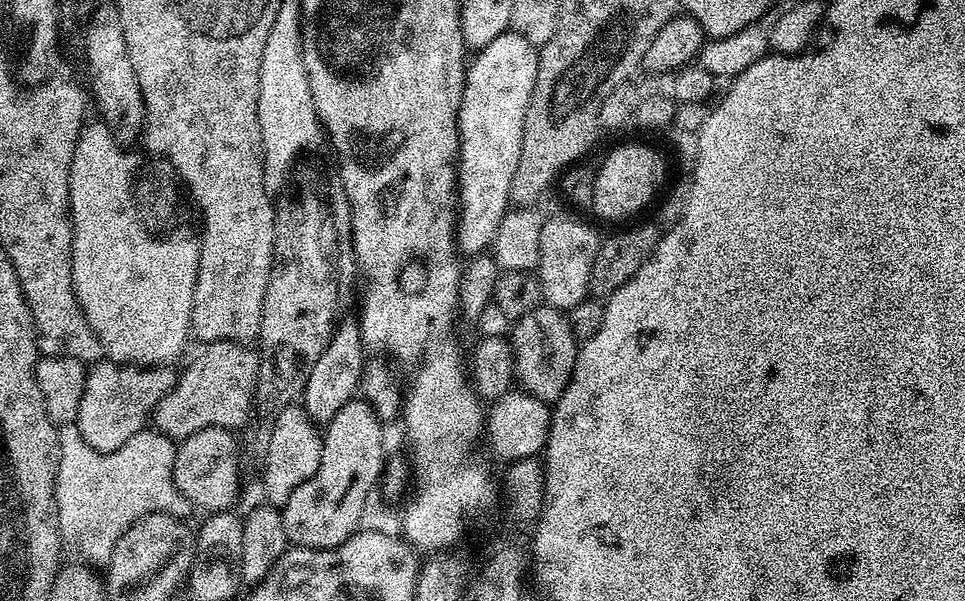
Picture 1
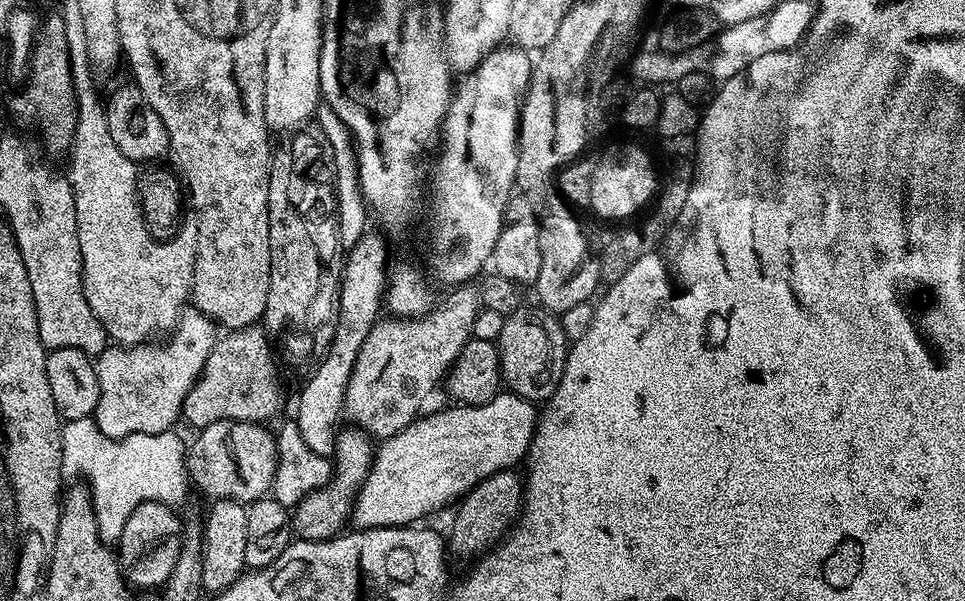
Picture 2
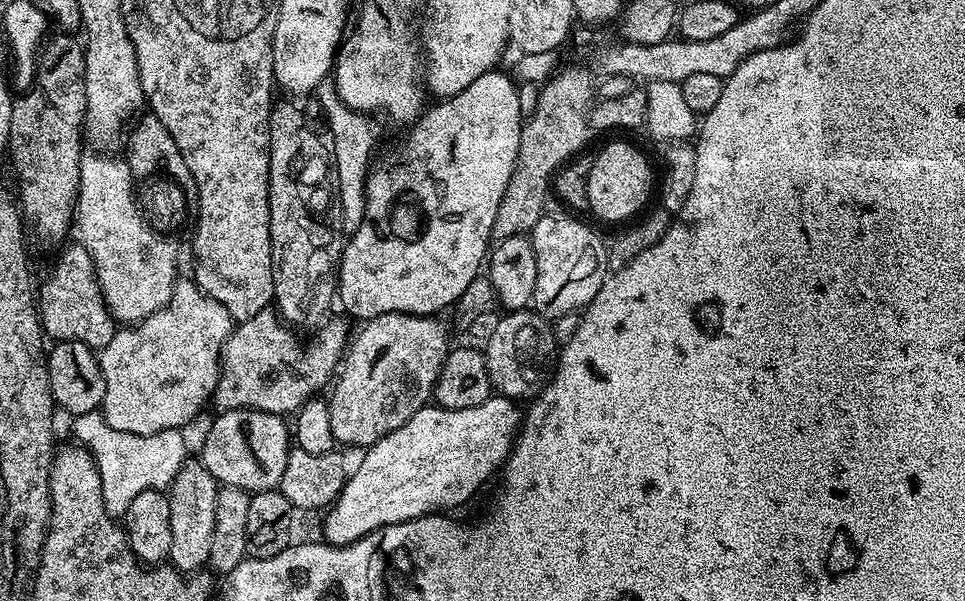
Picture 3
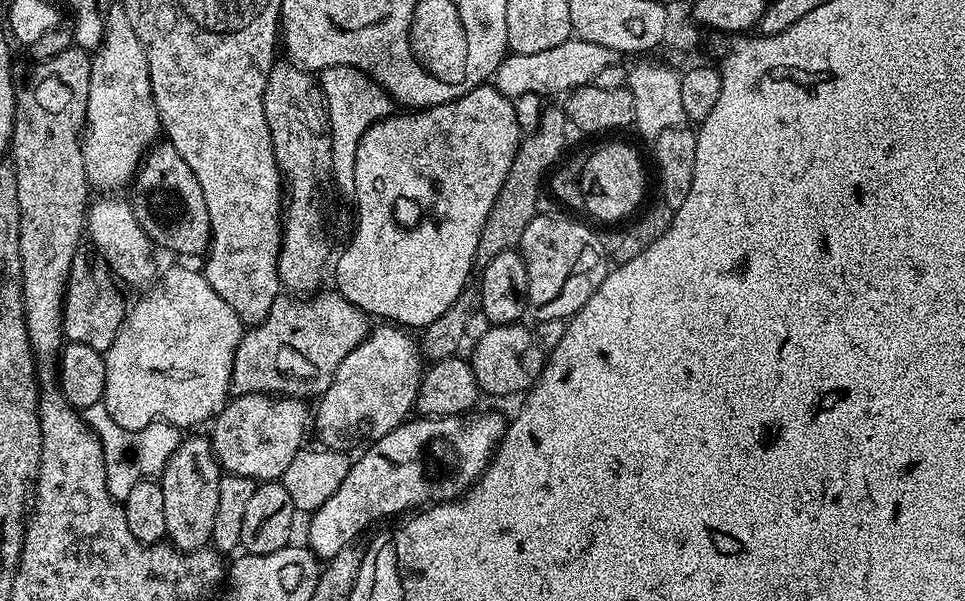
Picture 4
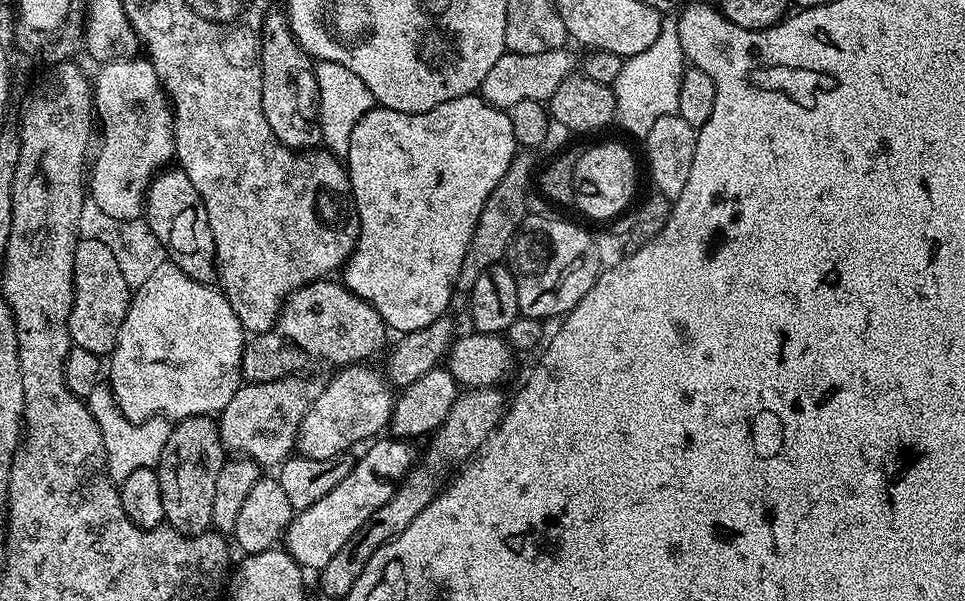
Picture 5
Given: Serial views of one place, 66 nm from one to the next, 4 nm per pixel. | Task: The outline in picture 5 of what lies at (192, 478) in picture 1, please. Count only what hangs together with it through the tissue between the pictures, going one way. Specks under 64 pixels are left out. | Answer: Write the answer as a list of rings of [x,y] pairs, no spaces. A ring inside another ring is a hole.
[[[307,375],[283,376],[280,380],[241,383],[240,389],[230,398],[230,403],[219,413],[220,441],[229,453],[239,453],[241,457],[254,463],[267,466],[279,466],[293,455],[296,447],[296,435],[306,410],[314,406],[314,398],[322,394],[325,381],[307,380]]]

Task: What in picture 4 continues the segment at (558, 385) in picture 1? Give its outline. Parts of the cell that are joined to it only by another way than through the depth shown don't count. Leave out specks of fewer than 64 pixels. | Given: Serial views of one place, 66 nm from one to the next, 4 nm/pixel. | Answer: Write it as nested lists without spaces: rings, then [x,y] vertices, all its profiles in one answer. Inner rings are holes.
[[[523,323],[497,324],[489,326],[471,345],[470,363],[474,378],[481,393],[487,396],[516,396],[527,393],[540,377],[546,363],[546,352],[536,339],[531,327],[523,328]]]

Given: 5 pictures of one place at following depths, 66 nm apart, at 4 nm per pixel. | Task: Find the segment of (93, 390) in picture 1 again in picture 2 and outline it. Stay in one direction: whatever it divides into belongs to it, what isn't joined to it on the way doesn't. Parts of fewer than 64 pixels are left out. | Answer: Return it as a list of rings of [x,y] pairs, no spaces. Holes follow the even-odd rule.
[[[195,306],[185,307],[176,321],[165,344],[149,342],[146,344],[134,344],[131,346],[109,346],[95,357],[96,373],[98,374],[98,386],[100,397],[94,413],[94,419],[98,430],[106,434],[112,440],[121,440],[130,434],[158,434],[167,432],[173,427],[172,423],[181,419],[186,394],[194,386],[194,382],[202,374],[206,366],[206,358],[210,358],[210,350],[214,350],[218,339],[218,325],[206,314],[199,312]]]

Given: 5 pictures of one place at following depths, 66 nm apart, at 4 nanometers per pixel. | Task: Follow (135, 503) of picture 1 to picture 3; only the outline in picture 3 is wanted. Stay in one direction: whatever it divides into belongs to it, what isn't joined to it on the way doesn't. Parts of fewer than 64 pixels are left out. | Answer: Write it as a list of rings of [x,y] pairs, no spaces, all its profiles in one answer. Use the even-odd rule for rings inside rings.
[[[103,411],[87,412],[71,421],[72,432],[79,443],[91,452],[98,474],[102,478],[102,498],[109,514],[114,518],[123,517],[124,511],[142,494],[142,490],[167,489],[174,482],[178,470],[189,455],[184,445],[184,432],[179,428],[162,430],[158,434],[126,434],[114,430],[106,422]],[[188,452],[188,453],[187,453]]]

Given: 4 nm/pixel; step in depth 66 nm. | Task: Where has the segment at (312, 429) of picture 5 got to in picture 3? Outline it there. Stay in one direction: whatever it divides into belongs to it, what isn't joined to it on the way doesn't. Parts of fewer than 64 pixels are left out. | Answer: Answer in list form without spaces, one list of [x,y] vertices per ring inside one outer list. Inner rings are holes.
[[[391,312],[378,314],[378,318],[370,318],[359,325],[360,333],[351,337],[342,357],[342,367],[330,388],[332,396],[327,397],[330,430],[337,445],[353,444],[359,450],[367,449],[386,434],[398,430],[402,422],[433,399],[436,379],[450,351],[448,328],[440,319],[439,315],[411,316],[405,312]]]

